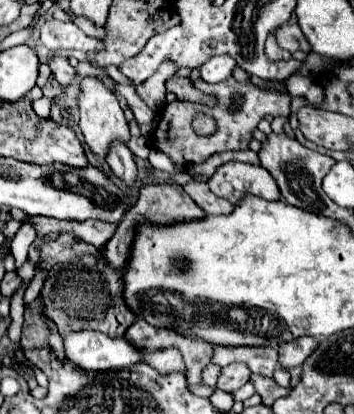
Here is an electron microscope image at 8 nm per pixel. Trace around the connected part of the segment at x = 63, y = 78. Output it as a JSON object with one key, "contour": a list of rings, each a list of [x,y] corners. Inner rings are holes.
{"contour":[[[51,55],[51,57],[47,59],[47,65],[49,65],[53,77],[55,77],[61,85],[67,85],[67,83],[71,83],[71,81],[75,79],[75,69],[69,65],[69,61],[67,61],[65,55]]]}

